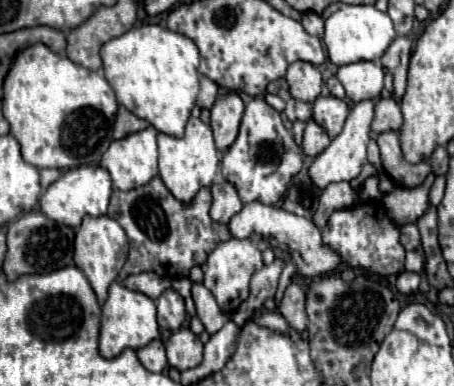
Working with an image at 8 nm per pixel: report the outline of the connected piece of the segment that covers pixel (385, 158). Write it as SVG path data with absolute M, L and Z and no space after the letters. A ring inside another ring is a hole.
M397 132L379 134L379 148L381 148L383 170L395 184L405 186L405 188L415 188L415 186L423 184L431 166L425 162L421 162L421 164L405 162L401 148L399 148Z

